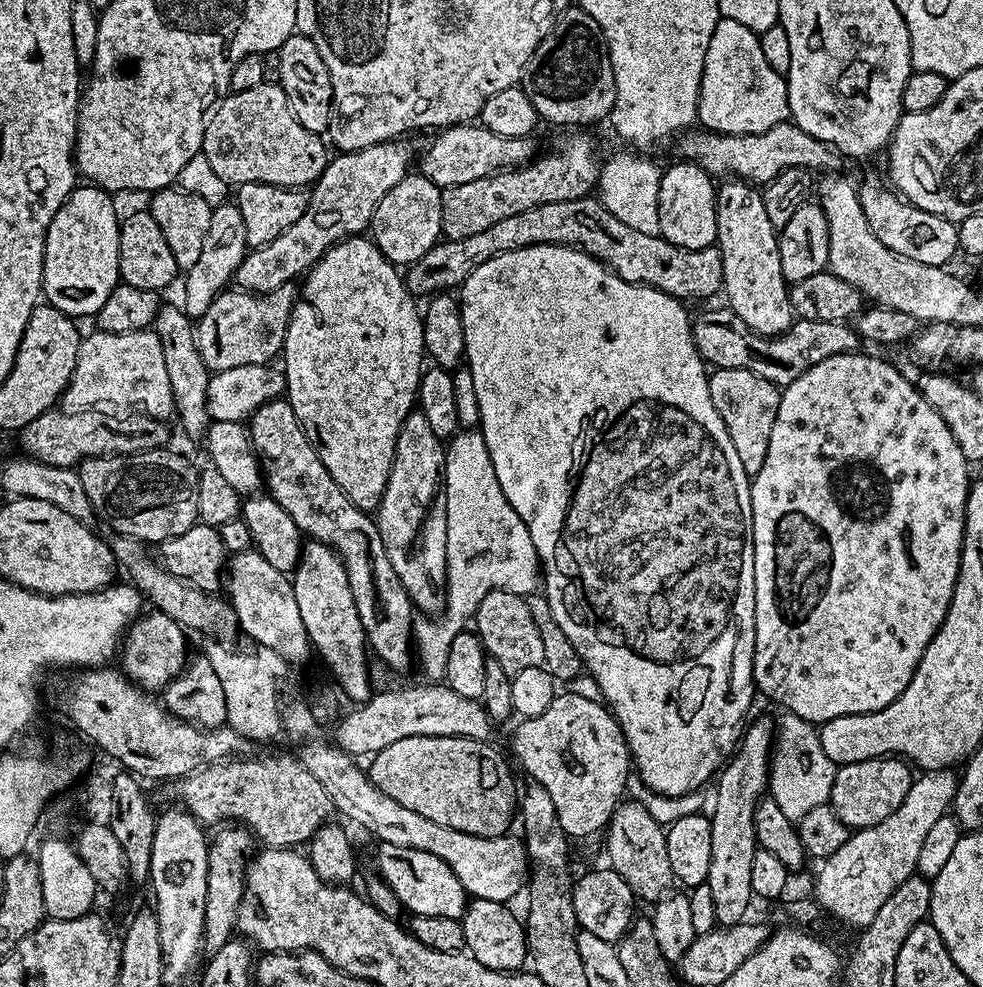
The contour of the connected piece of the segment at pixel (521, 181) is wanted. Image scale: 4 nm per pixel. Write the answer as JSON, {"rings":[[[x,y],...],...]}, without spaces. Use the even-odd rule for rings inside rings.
{"rings":[[[584,136],[574,137],[561,152],[539,160],[519,170],[490,176],[487,180],[475,180],[457,188],[443,189],[441,233],[450,240],[470,238],[470,234],[478,234],[494,226],[494,222],[510,218],[510,214],[518,214],[546,202],[570,202],[570,198],[587,196],[597,187],[602,164],[599,159],[596,161],[595,146]]]}

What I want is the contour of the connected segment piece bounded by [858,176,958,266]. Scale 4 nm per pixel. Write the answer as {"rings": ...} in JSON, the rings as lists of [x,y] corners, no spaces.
{"rings":[[[868,176],[864,185],[859,185],[862,210],[866,214],[866,222],[870,222],[870,230],[882,242],[882,246],[890,246],[894,254],[902,254],[906,258],[914,258],[914,262],[947,265],[952,255],[957,255],[957,225],[942,216],[935,216],[921,208],[915,208],[907,200],[901,198],[891,187],[879,184],[874,177]]]}

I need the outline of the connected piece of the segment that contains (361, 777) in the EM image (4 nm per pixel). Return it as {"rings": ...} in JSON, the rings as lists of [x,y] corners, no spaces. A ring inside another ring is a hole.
{"rings":[[[312,744],[298,752],[298,759],[304,763],[306,770],[318,778],[322,790],[330,798],[333,809],[345,816],[345,821],[353,820],[360,828],[365,828],[375,839],[382,844],[393,844],[394,846],[410,846],[414,850],[424,850],[426,854],[434,854],[434,858],[440,858],[454,870],[454,878],[462,882],[465,892],[469,897],[477,900],[489,900],[490,902],[512,902],[516,895],[521,895],[526,881],[530,876],[530,861],[524,845],[515,835],[505,834],[502,836],[475,836],[458,830],[450,830],[450,826],[438,826],[438,822],[430,822],[430,818],[422,818],[422,814],[414,814],[414,810],[406,810],[406,806],[398,806],[394,798],[382,794],[374,787],[368,778],[368,773],[363,767],[359,768],[357,761],[343,752],[340,748],[324,744]]]}

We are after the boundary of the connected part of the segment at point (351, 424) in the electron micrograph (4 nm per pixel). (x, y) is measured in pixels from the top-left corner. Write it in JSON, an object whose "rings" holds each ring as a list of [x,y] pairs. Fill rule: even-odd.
{"rings":[[[363,235],[349,236],[341,244],[335,244],[328,249],[328,253],[320,259],[312,268],[308,269],[298,288],[296,305],[292,307],[290,322],[284,339],[284,350],[282,353],[282,371],[285,380],[286,399],[288,405],[298,414],[298,422],[306,434],[308,441],[314,446],[318,458],[322,458],[322,466],[330,470],[330,478],[338,482],[342,494],[354,502],[364,512],[372,514],[380,507],[382,494],[386,490],[386,482],[390,478],[390,466],[396,457],[396,443],[398,434],[402,430],[402,422],[408,413],[413,411],[418,400],[420,391],[420,374],[426,364],[426,353],[424,350],[424,322],[421,309],[417,301],[408,290],[405,277],[398,273],[397,265],[391,264],[378,250],[378,246],[371,239]]]}

